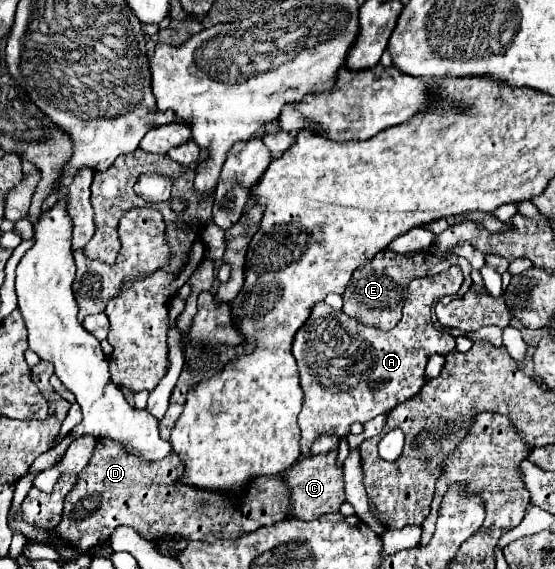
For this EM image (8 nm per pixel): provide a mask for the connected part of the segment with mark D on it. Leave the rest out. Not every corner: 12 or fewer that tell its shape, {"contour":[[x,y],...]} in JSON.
{"contour":[[100,438],[56,536],[80,550],[130,526],[214,542],[288,514],[278,476],[234,498],[178,486]]}

